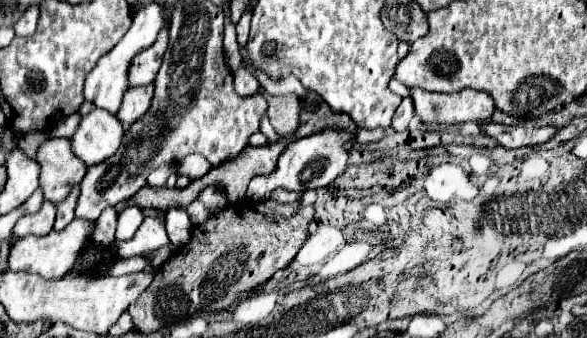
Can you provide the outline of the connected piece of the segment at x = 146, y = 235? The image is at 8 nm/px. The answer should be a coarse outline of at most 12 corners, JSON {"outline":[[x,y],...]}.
{"outline":[[146,217],[130,241],[114,249],[128,259],[150,249],[170,245],[164,221]]}

